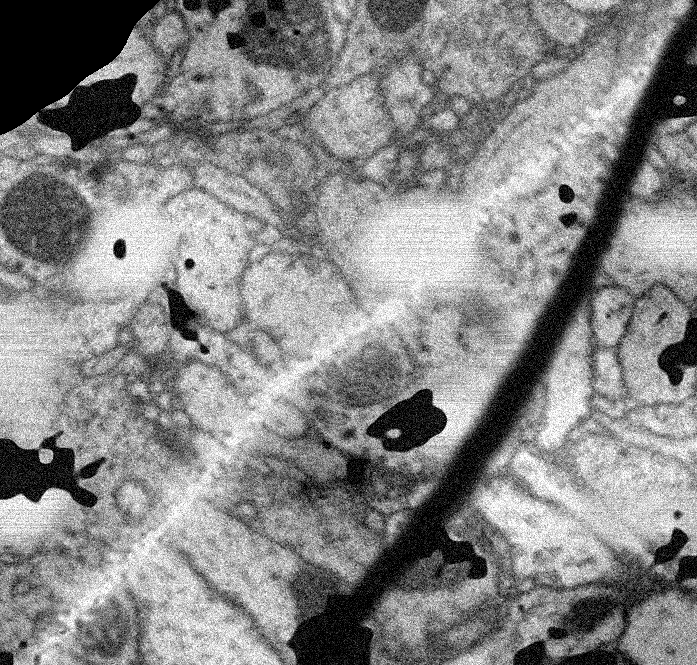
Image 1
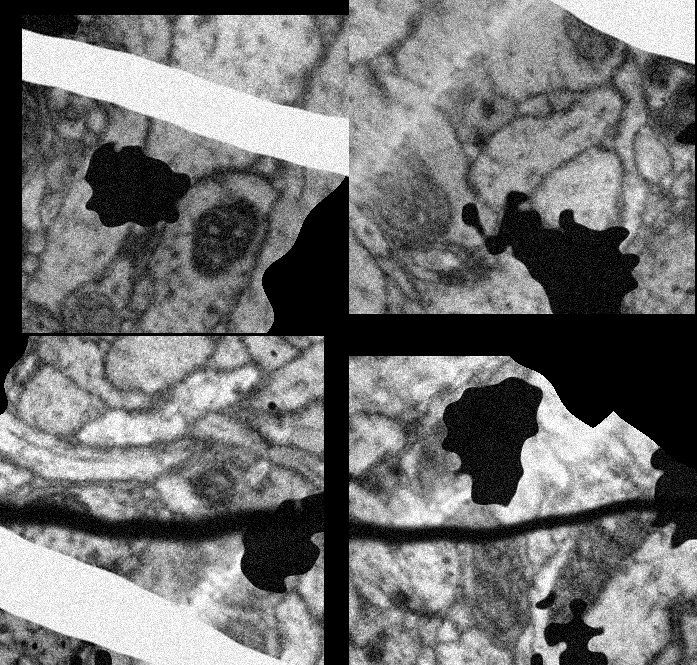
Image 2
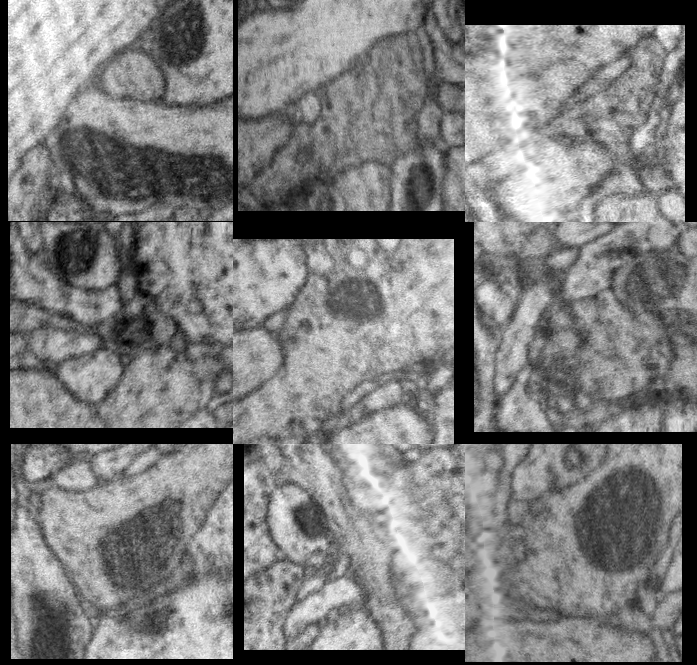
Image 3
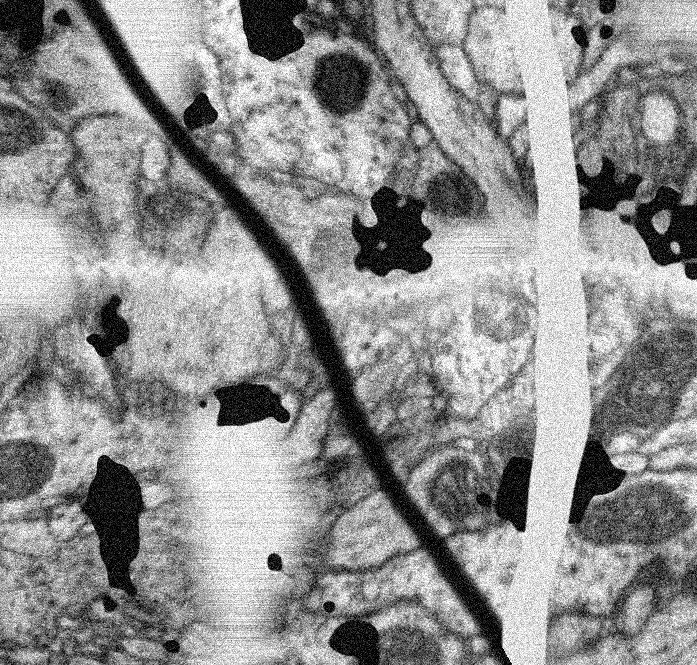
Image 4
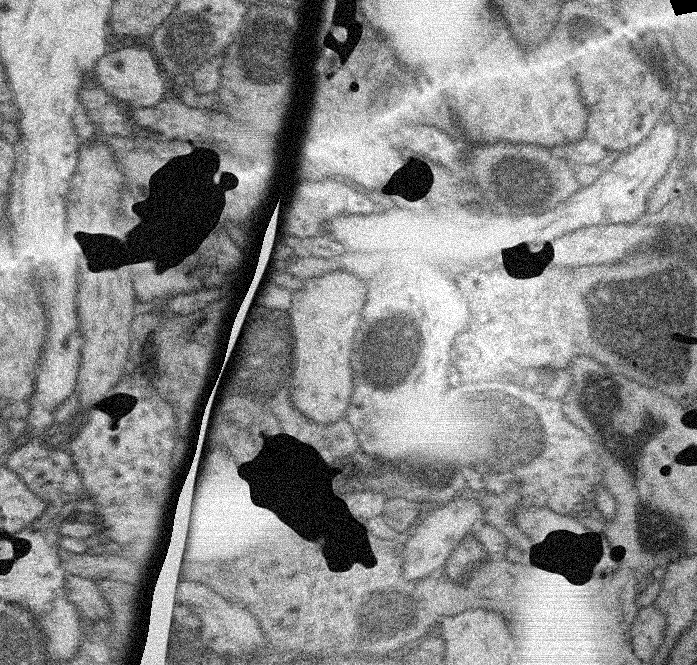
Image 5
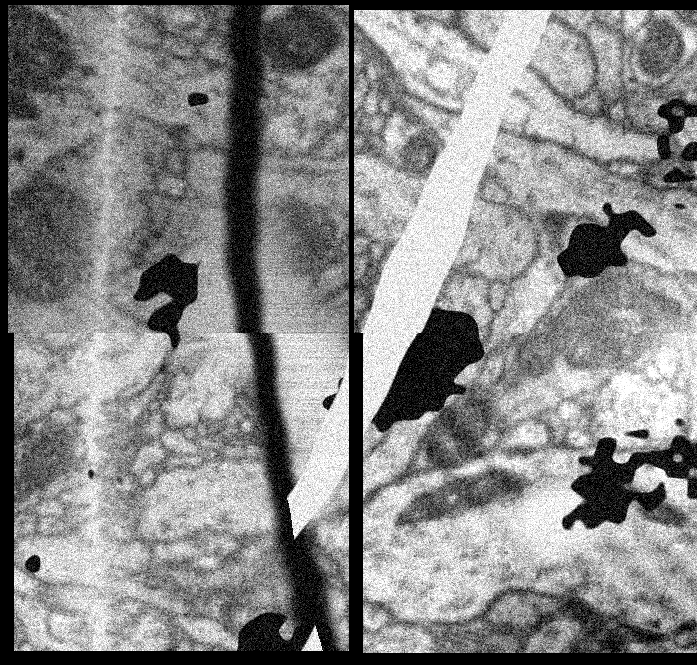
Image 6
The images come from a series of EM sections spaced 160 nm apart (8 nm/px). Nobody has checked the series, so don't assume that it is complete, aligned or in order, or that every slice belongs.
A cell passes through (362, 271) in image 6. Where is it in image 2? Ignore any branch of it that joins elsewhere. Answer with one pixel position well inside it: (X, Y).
(316, 584)

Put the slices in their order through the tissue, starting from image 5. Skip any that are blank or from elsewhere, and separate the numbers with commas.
5, 6, 2, 4, 1, 3

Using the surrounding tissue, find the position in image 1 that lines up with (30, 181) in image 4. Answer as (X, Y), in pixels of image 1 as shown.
(269, 98)

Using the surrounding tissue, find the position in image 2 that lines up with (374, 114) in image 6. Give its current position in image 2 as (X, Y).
(158, 502)

